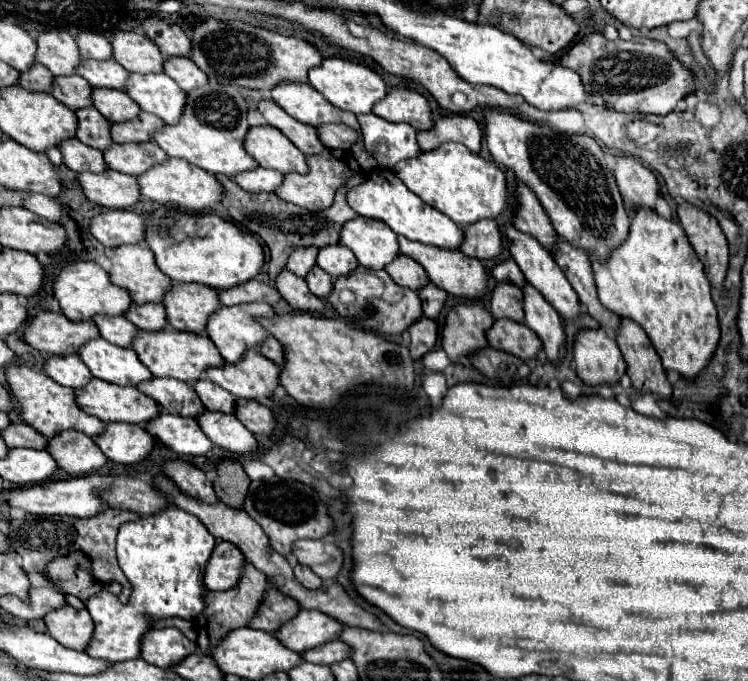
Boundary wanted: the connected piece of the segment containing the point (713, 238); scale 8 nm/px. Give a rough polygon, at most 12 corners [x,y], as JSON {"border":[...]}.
{"border":[[691,204],[677,208],[711,286],[721,292],[729,244],[717,220]]}

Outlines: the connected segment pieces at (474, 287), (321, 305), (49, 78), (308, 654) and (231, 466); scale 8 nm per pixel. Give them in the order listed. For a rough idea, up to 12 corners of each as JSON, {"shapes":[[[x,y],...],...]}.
{"shapes":[[[413,244],[401,254],[425,266],[431,282],[463,300],[481,300],[489,276],[477,258]],[[281,272],[275,288],[299,312],[323,312],[303,278]],[[35,64],[21,74],[19,84],[29,92],[51,92],[53,74]],[[343,640],[305,650],[305,662],[337,664],[351,658],[353,648]],[[225,460],[213,482],[217,498],[243,510],[249,476]]]}

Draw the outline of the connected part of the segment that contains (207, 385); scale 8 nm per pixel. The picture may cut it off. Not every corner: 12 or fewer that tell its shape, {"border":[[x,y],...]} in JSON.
{"border":[[203,380],[195,392],[207,410],[235,414],[237,400]]}

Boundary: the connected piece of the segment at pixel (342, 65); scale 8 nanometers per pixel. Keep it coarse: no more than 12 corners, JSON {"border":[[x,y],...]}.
{"border":[[325,58],[309,84],[333,106],[369,114],[387,86],[367,66]]}

